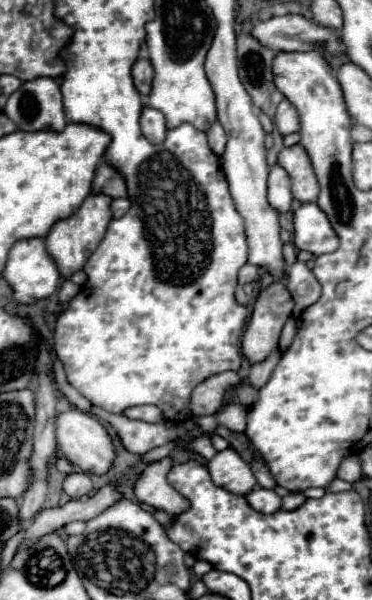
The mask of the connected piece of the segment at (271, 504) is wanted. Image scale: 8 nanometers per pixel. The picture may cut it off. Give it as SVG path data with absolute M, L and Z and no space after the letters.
M254 487L248 495L246 501L250 503L252 509L260 511L260 513L276 513L280 509L280 495L276 495L276 491L268 491L262 487Z

